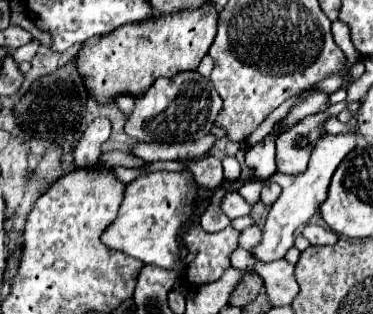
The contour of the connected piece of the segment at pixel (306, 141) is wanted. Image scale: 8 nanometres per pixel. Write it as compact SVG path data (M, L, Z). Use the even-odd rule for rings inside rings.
M350 99L336 103L328 107L324 113L316 113L300 123L296 123L292 129L280 133L280 145L276 147L276 165L278 173L288 175L300 175L308 167L310 153L316 145L316 141L324 135L322 125L330 117L336 117L342 109L346 109Z

